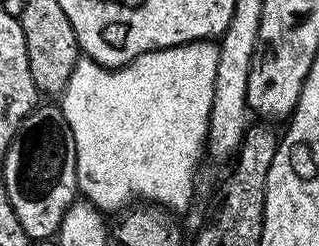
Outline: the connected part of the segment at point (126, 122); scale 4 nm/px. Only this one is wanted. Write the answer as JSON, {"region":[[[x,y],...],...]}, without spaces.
{"region":[[[200,41],[197,43],[183,43],[180,47],[163,47],[160,51],[150,51],[144,55],[138,55],[133,62],[127,64],[125,67],[116,67],[108,69],[102,67],[101,64],[93,62],[93,60],[86,57],[80,58],[79,63],[73,69],[73,77],[69,77],[69,85],[64,89],[61,96],[61,106],[63,109],[63,116],[69,125],[69,129],[73,133],[73,145],[75,146],[75,160],[77,161],[77,185],[79,186],[78,194],[82,196],[88,203],[95,204],[100,209],[108,209],[107,207],[119,207],[122,203],[131,203],[134,199],[143,199],[139,201],[146,201],[151,205],[158,205],[160,208],[166,209],[168,212],[176,213],[175,211],[183,211],[191,203],[191,198],[195,195],[195,165],[199,161],[199,153],[204,152],[205,144],[207,143],[207,126],[211,120],[211,106],[213,105],[213,89],[217,81],[217,61],[219,60],[219,48],[214,42]]]}

